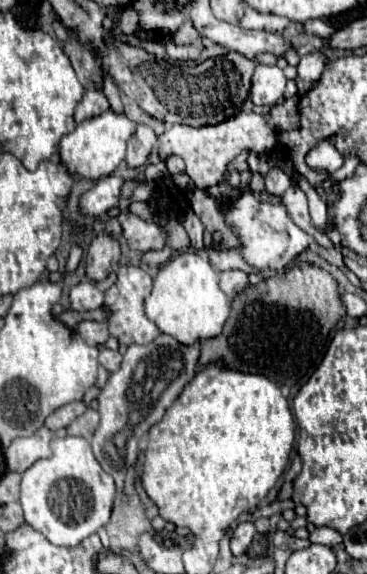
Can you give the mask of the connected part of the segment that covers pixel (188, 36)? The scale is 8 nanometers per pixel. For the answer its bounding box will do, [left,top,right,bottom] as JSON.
[174,21,200,43]

